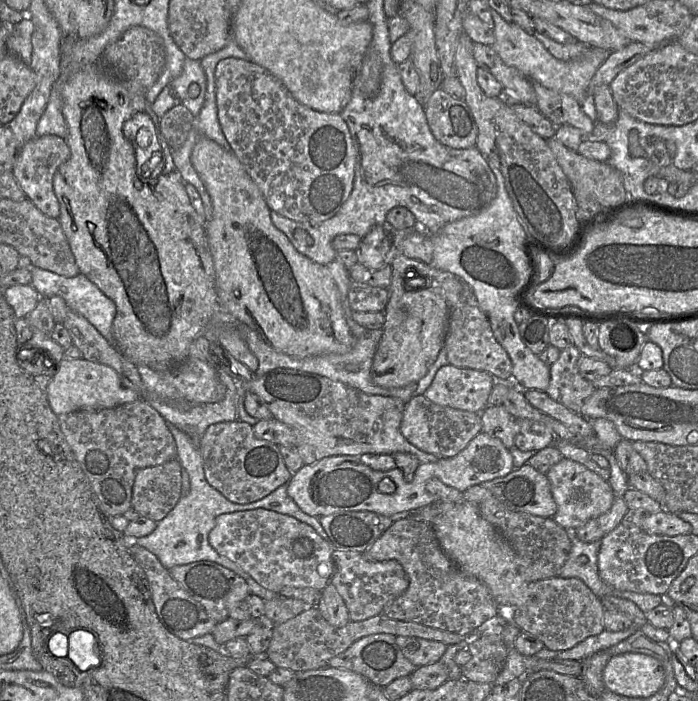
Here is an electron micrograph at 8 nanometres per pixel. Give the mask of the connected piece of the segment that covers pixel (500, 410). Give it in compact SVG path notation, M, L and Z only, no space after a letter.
M503 405L487 406L481 413L482 432L499 439L511 449L515 440L515 419Z

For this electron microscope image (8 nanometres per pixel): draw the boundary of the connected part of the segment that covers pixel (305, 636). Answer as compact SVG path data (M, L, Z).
M309 606L309 608L286 622L272 625L272 628L273 636L265 653L265 657L276 667L289 669L294 672L326 667L331 658L347 650L360 638L372 634L385 633L395 636L410 636L440 641L446 645L460 642L467 643L468 637L466 634L443 631L418 623L389 619L381 614L363 621L349 621L343 627L334 627L322 617L316 606Z

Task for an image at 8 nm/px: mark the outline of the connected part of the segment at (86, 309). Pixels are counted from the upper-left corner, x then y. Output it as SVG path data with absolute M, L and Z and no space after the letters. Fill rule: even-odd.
M31 266L31 271L31 285L41 298L47 299L54 295L62 297L70 310L86 318L110 344L115 346L113 321L116 315L116 305L85 275L80 273L74 277L65 277L35 266Z

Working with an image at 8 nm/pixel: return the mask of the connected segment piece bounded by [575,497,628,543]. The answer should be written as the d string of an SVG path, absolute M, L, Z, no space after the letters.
M615 497L611 508L606 513L577 528L575 535L583 542L600 541L620 524L627 511L628 508L624 499Z

